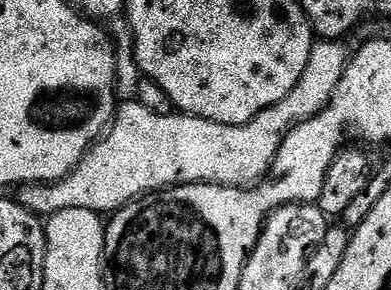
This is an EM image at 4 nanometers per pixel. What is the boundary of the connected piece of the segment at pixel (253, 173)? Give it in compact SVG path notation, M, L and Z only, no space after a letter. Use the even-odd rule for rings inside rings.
M341 40L314 41L299 84L279 104L271 104L271 108L242 126L215 124L180 112L156 114L147 112L137 101L121 102L105 133L89 147L69 175L60 182L22 185L19 201L38 216L67 208L87 208L109 216L142 194L188 182L248 188L268 175L290 130L327 108L351 57L345 44Z

